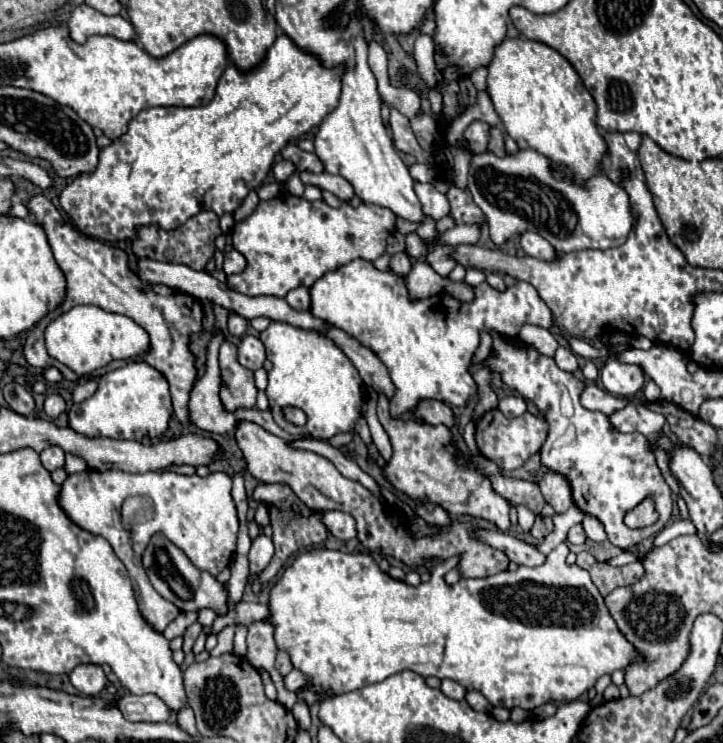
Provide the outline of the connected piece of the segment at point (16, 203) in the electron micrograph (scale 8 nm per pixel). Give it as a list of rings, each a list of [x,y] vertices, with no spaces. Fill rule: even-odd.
[[[15,195],[15,197],[13,197],[13,207],[11,207],[9,215],[13,215],[13,217],[23,217],[25,221],[33,221],[33,219],[35,219],[35,217],[29,213],[27,205],[21,201],[21,197],[19,197],[19,195]]]

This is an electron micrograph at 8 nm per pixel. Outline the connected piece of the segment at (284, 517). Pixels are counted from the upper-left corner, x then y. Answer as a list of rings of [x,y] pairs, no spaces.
[[[261,485],[255,489],[253,495],[257,501],[263,501],[271,507],[271,527],[273,527],[273,545],[275,545],[275,555],[271,559],[271,563],[267,565],[267,569],[253,581],[253,591],[259,593],[261,585],[265,581],[269,581],[271,577],[277,575],[277,571],[281,569],[281,565],[299,549],[307,549],[307,547],[315,547],[321,545],[327,537],[327,529],[321,523],[321,513],[319,511],[311,511],[305,503],[299,503],[299,497],[287,487],[287,485]]]

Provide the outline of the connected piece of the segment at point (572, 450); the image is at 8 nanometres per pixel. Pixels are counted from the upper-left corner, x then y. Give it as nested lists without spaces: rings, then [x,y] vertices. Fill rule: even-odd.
[[[489,331],[489,335],[493,337],[493,355],[485,359],[487,367],[497,371],[503,383],[515,389],[523,399],[531,399],[547,421],[549,435],[541,447],[541,461],[549,471],[561,473],[569,479],[575,505],[597,517],[603,523],[609,541],[621,549],[659,533],[671,517],[671,489],[657,467],[655,455],[651,455],[647,437],[641,433],[619,433],[607,415],[585,409],[579,401],[585,383],[573,373],[561,371],[553,357],[541,355],[535,347],[519,345],[497,331]],[[647,493],[663,493],[663,517],[649,527],[627,527],[623,521],[625,513],[637,507]]]

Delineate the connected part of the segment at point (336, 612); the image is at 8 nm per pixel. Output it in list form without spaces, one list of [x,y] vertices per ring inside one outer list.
[[[563,541],[559,547],[555,547],[547,555],[547,563],[543,563],[539,567],[521,565],[517,571],[501,571],[497,575],[481,577],[481,579],[461,579],[455,585],[445,583],[443,565],[439,565],[439,567],[431,569],[431,581],[421,583],[419,587],[411,587],[405,581],[397,581],[389,573],[381,571],[371,553],[343,553],[343,551],[331,551],[331,549],[319,549],[317,547],[317,549],[311,549],[311,551],[297,555],[297,559],[283,571],[281,579],[271,587],[271,591],[269,591],[269,617],[265,621],[269,625],[273,625],[277,649],[285,651],[289,655],[293,667],[299,669],[309,679],[309,685],[297,691],[297,697],[301,701],[305,701],[309,707],[323,701],[323,697],[325,697],[323,693],[313,691],[311,685],[321,687],[323,691],[331,691],[335,695],[341,695],[341,693],[355,691],[355,689],[363,687],[365,681],[367,683],[379,683],[379,681],[391,677],[395,673],[405,671],[405,669],[411,669],[423,677],[435,675],[439,679],[453,679],[459,685],[463,685],[467,691],[483,693],[485,699],[493,707],[535,709],[535,707],[549,703],[549,701],[569,703],[569,701],[575,701],[577,697],[581,697],[583,693],[587,693],[587,689],[591,689],[603,673],[611,675],[615,669],[623,669],[623,667],[627,667],[627,663],[639,661],[639,653],[635,651],[635,647],[631,647],[631,643],[627,643],[627,639],[623,639],[623,633],[615,627],[615,621],[611,619],[611,613],[607,611],[601,593],[593,585],[589,571],[585,571],[577,565],[567,565],[565,563],[567,555],[569,555],[569,545],[567,545],[567,541]]]

